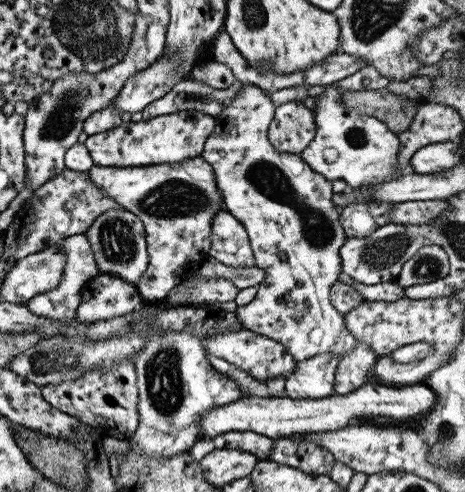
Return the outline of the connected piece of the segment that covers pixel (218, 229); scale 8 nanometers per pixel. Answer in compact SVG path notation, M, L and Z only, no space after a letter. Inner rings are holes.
M218 211L211 225L208 256L234 268L255 265L249 236L241 222L228 211Z

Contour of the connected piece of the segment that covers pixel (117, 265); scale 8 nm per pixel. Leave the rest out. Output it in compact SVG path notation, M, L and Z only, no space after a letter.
M110 209L99 214L85 235L90 241L101 273L120 277L134 286L138 284L138 279L148 264L148 253L144 225L132 211Z

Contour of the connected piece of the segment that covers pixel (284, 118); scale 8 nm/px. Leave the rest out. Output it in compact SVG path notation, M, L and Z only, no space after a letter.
M286 102L275 108L274 118L267 129L268 140L274 148L298 156L314 138L313 111L307 103Z

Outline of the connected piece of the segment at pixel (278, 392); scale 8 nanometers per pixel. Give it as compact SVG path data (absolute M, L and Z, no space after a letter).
M206 354L206 361L222 375L227 376L230 380L233 380L237 386L243 390L244 397L269 397L269 396L286 396L284 392L284 380L278 378L272 382L272 388L270 388L269 380L258 380L248 373L238 369L238 367L226 364L222 358L211 356Z

